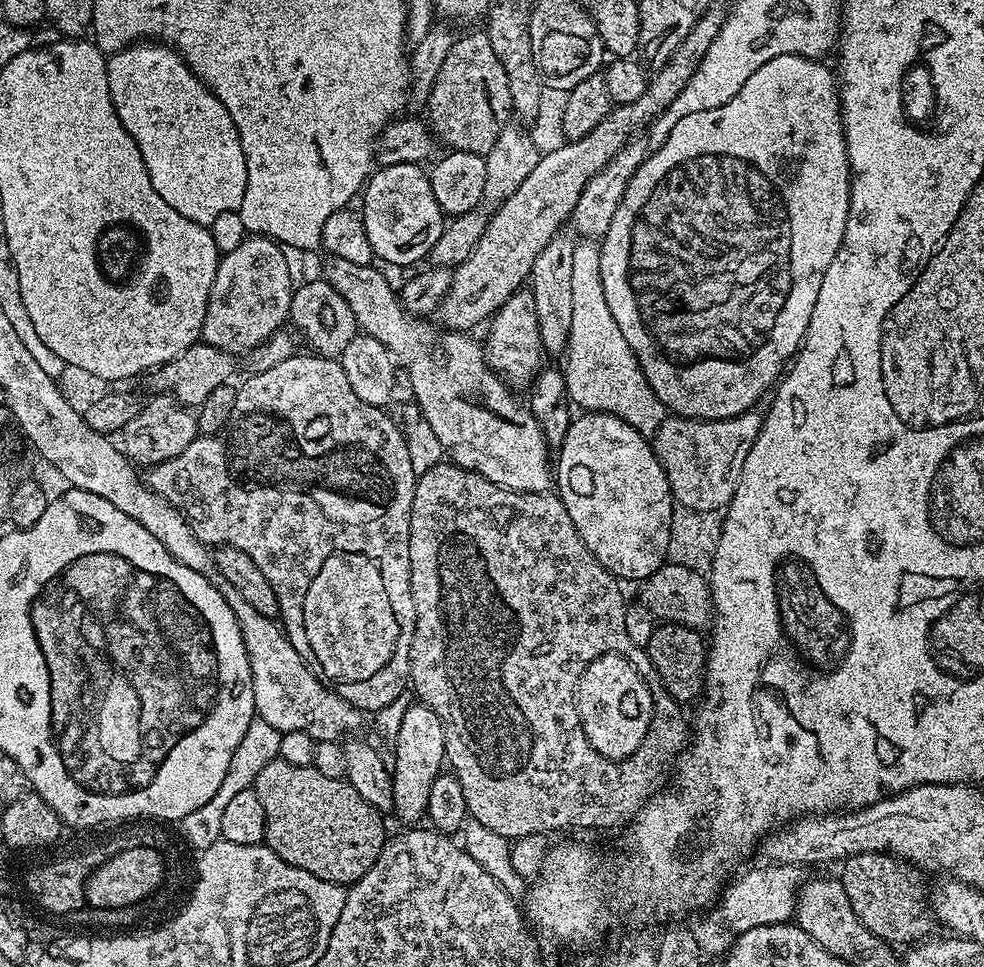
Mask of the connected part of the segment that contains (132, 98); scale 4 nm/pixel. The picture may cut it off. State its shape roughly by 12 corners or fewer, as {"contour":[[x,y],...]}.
{"contour":[[162,42],[107,57],[155,192],[204,227],[239,211],[229,111]]}

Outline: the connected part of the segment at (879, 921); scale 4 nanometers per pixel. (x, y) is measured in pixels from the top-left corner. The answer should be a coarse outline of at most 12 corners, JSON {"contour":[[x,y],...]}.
{"contour":[[889,853],[847,857],[838,878],[876,937],[931,933],[924,884]]}

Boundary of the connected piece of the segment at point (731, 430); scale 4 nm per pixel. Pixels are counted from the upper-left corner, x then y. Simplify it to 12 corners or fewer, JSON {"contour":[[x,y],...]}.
{"contour":[[665,418],[650,443],[673,501],[727,509],[763,421]]}

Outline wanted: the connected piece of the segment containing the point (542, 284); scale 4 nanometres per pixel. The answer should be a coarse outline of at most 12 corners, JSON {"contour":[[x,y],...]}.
{"contour":[[557,234],[534,258],[530,291],[540,347],[568,347],[575,239]]}

